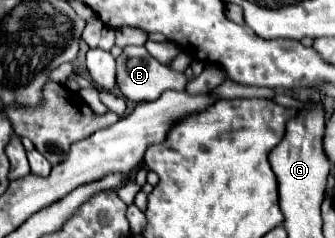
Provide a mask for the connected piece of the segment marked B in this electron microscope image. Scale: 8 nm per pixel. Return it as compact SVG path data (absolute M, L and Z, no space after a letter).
M127 46L117 58L117 86L133 102L157 100L165 90L185 90L187 78L155 60L145 46Z

